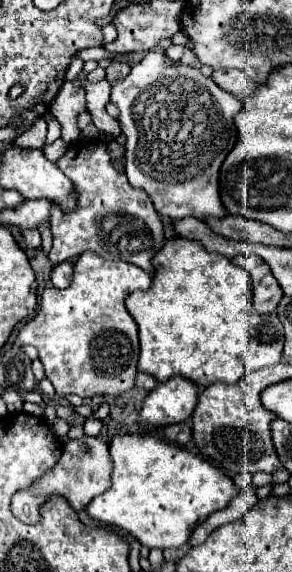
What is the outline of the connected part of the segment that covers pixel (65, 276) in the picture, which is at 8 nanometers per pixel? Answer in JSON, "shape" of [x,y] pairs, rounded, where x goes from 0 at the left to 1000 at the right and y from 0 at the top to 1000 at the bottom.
{"shape":[[[209,458],[175,476],[175,493],[188,503],[229,503],[250,483],[250,465],[236,458]]]}

